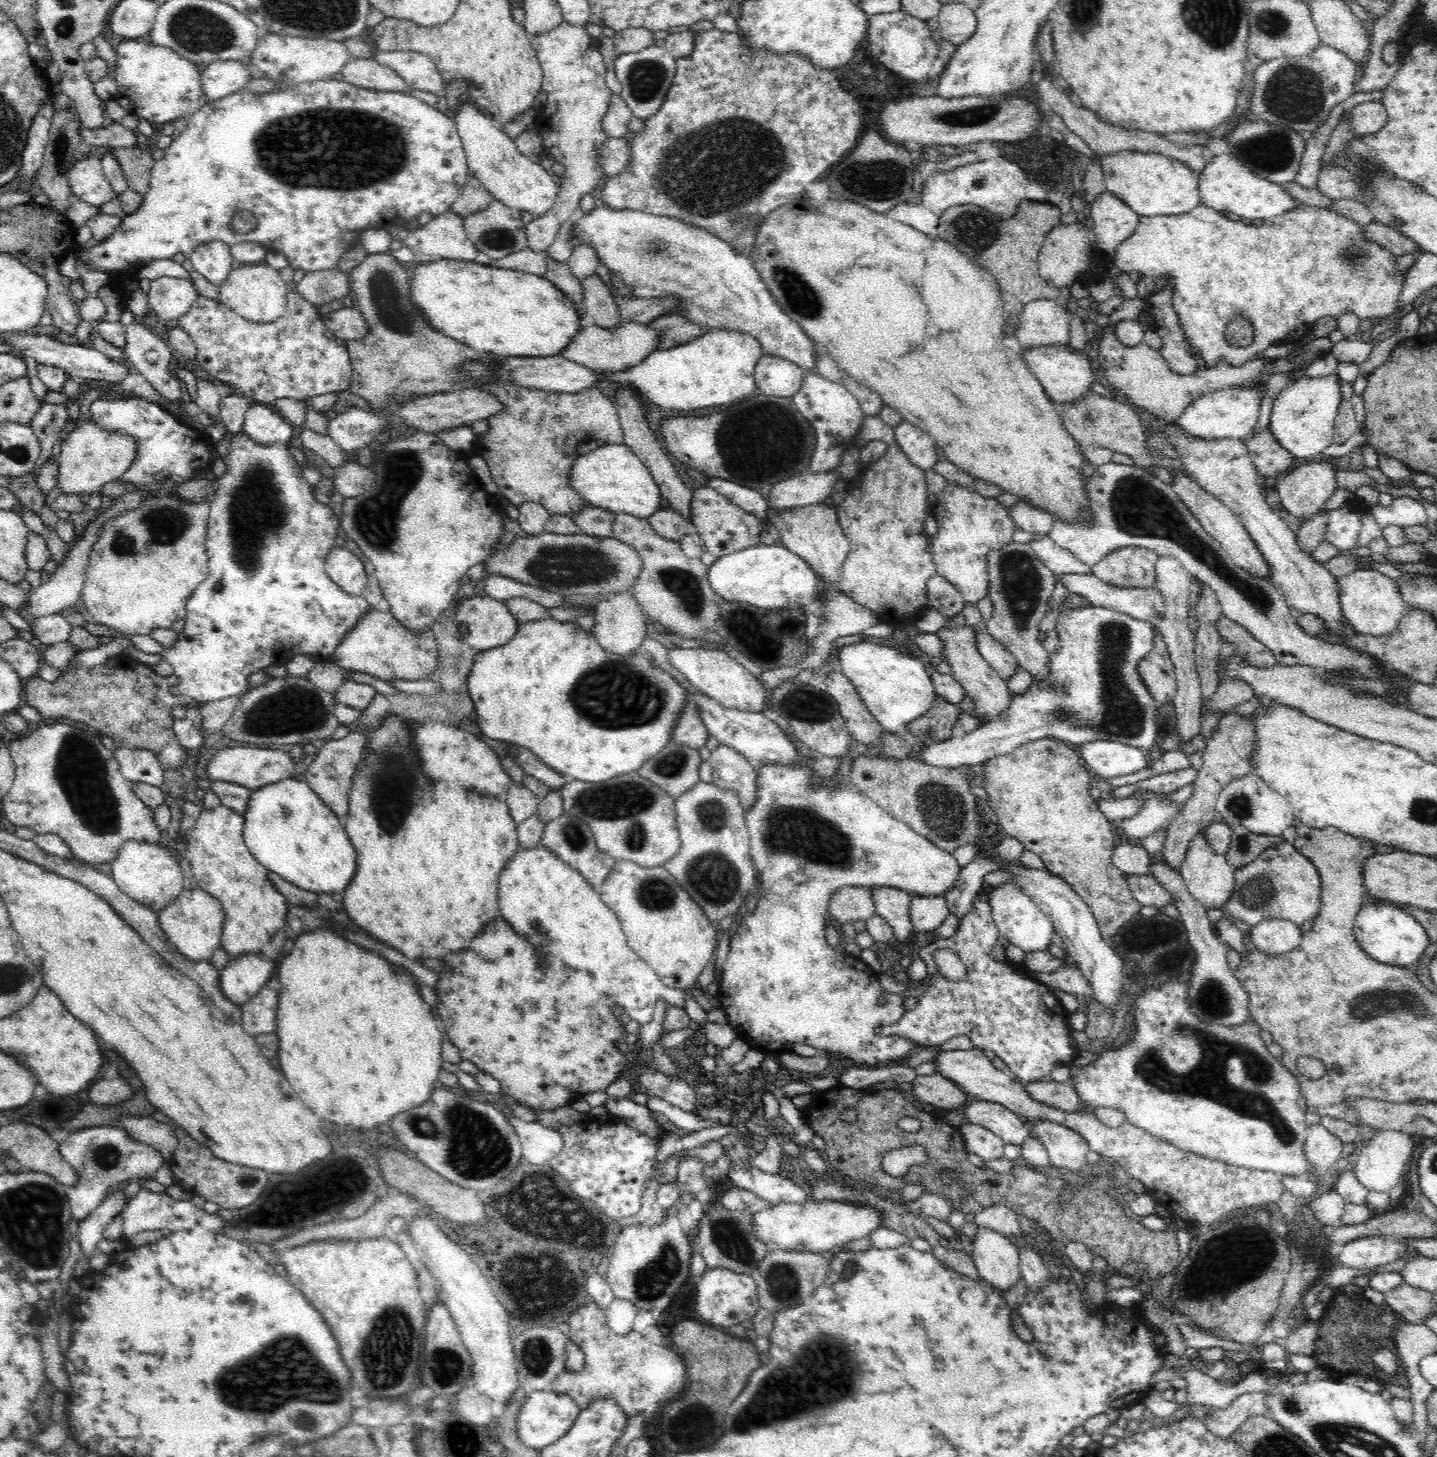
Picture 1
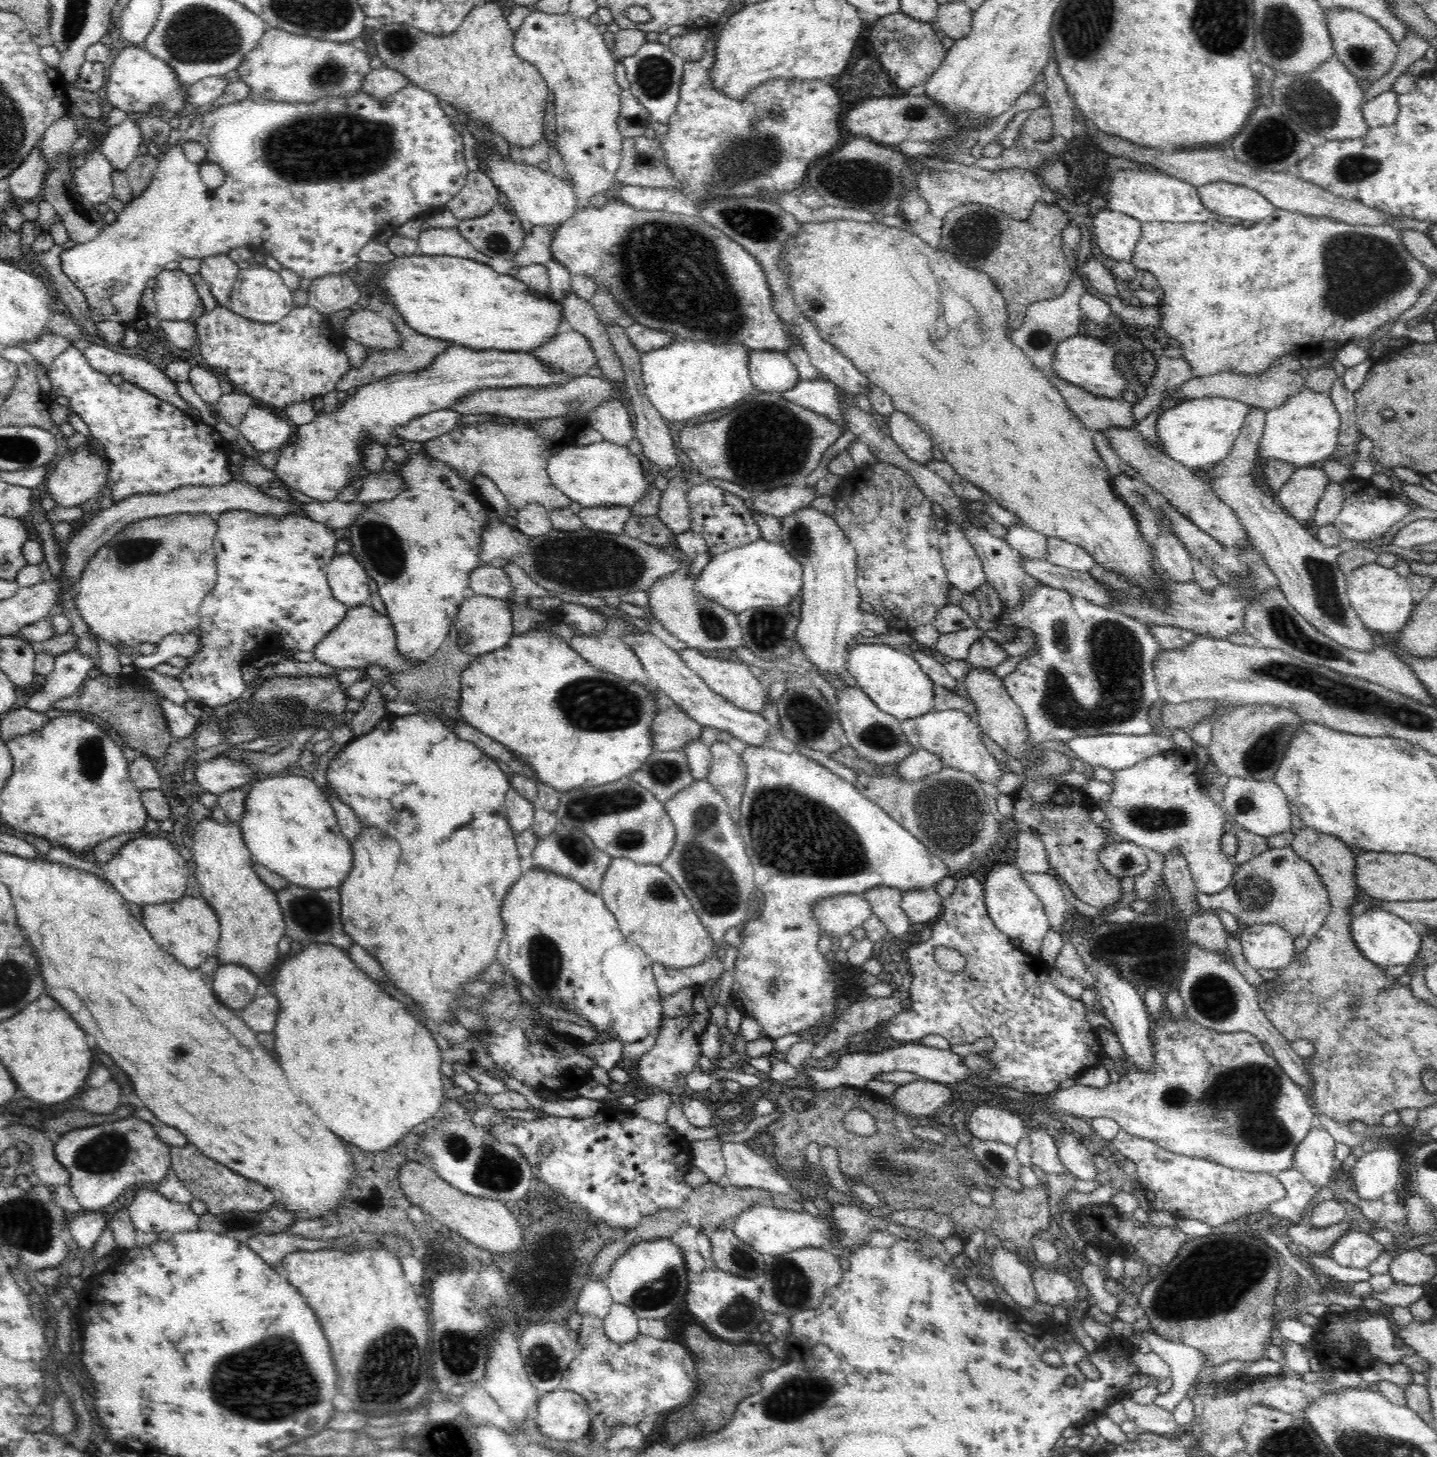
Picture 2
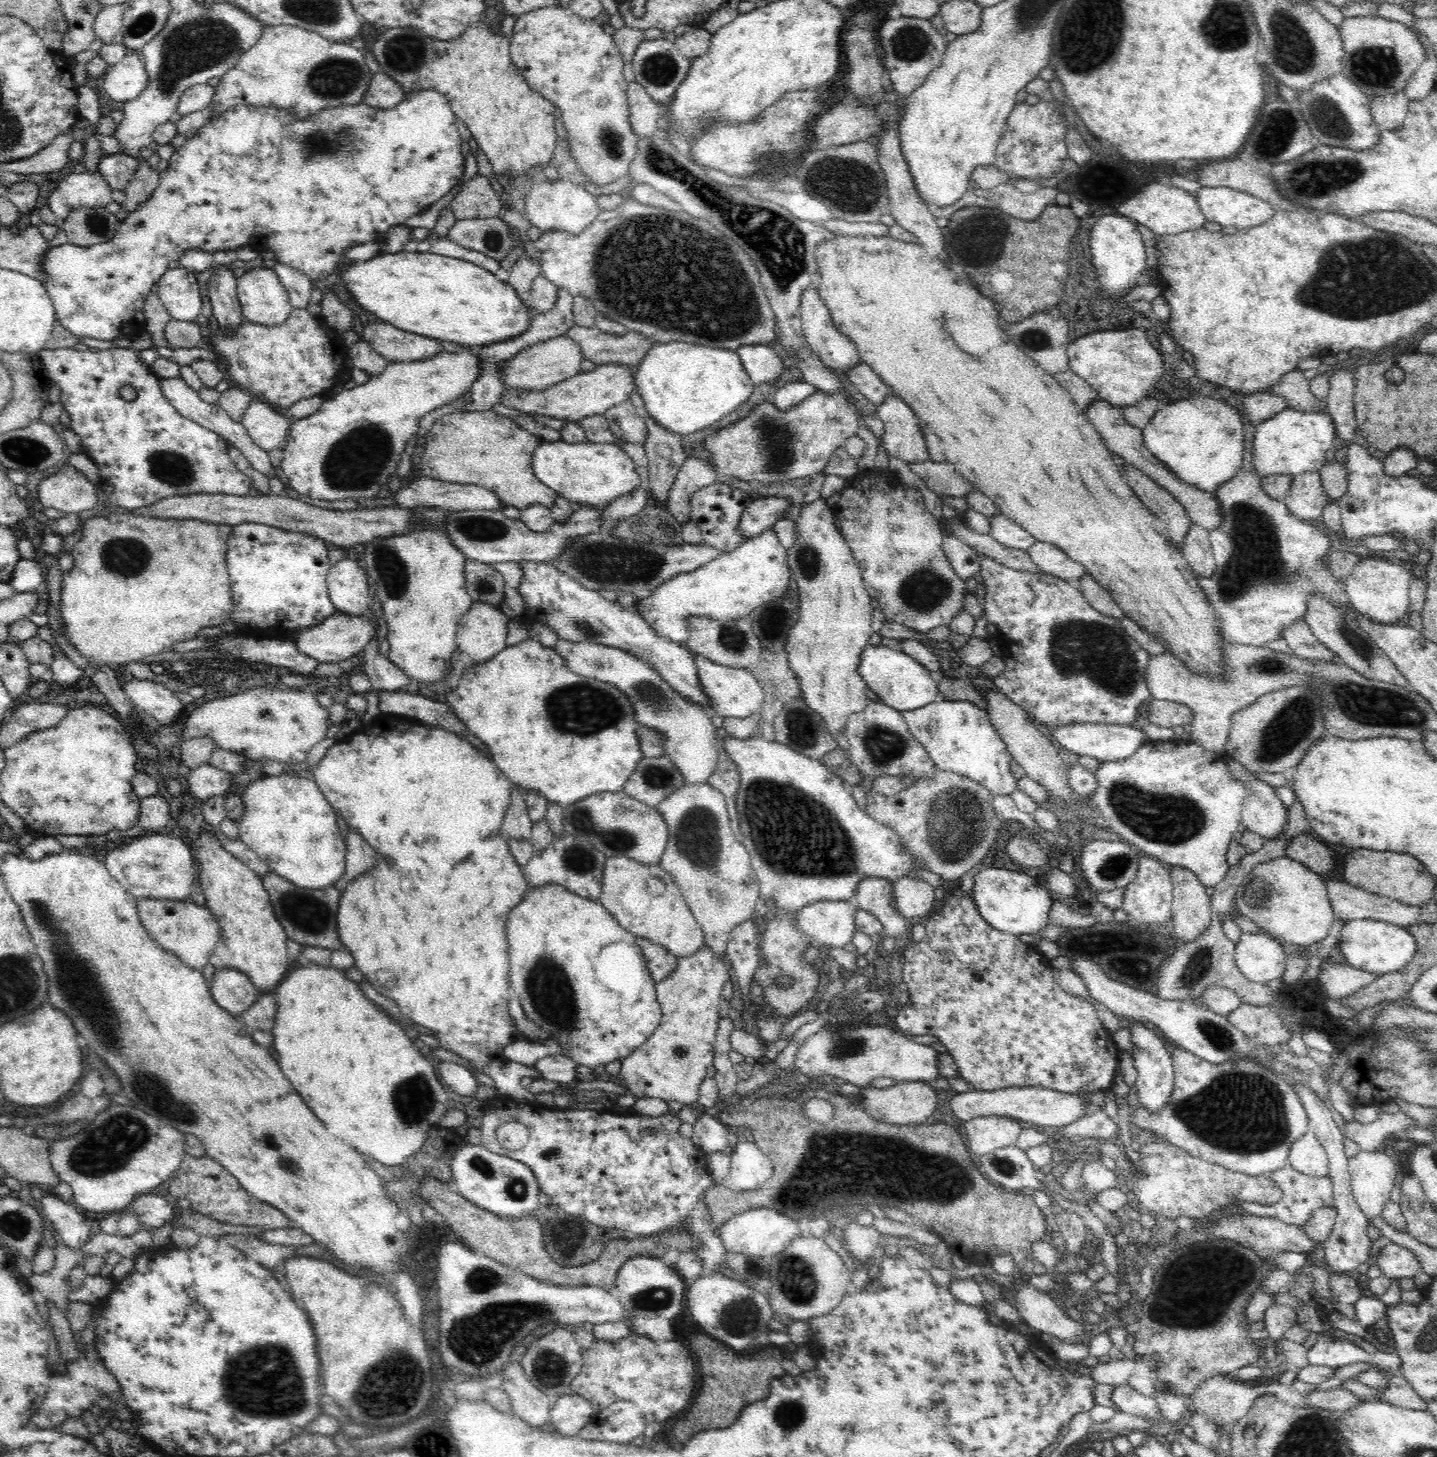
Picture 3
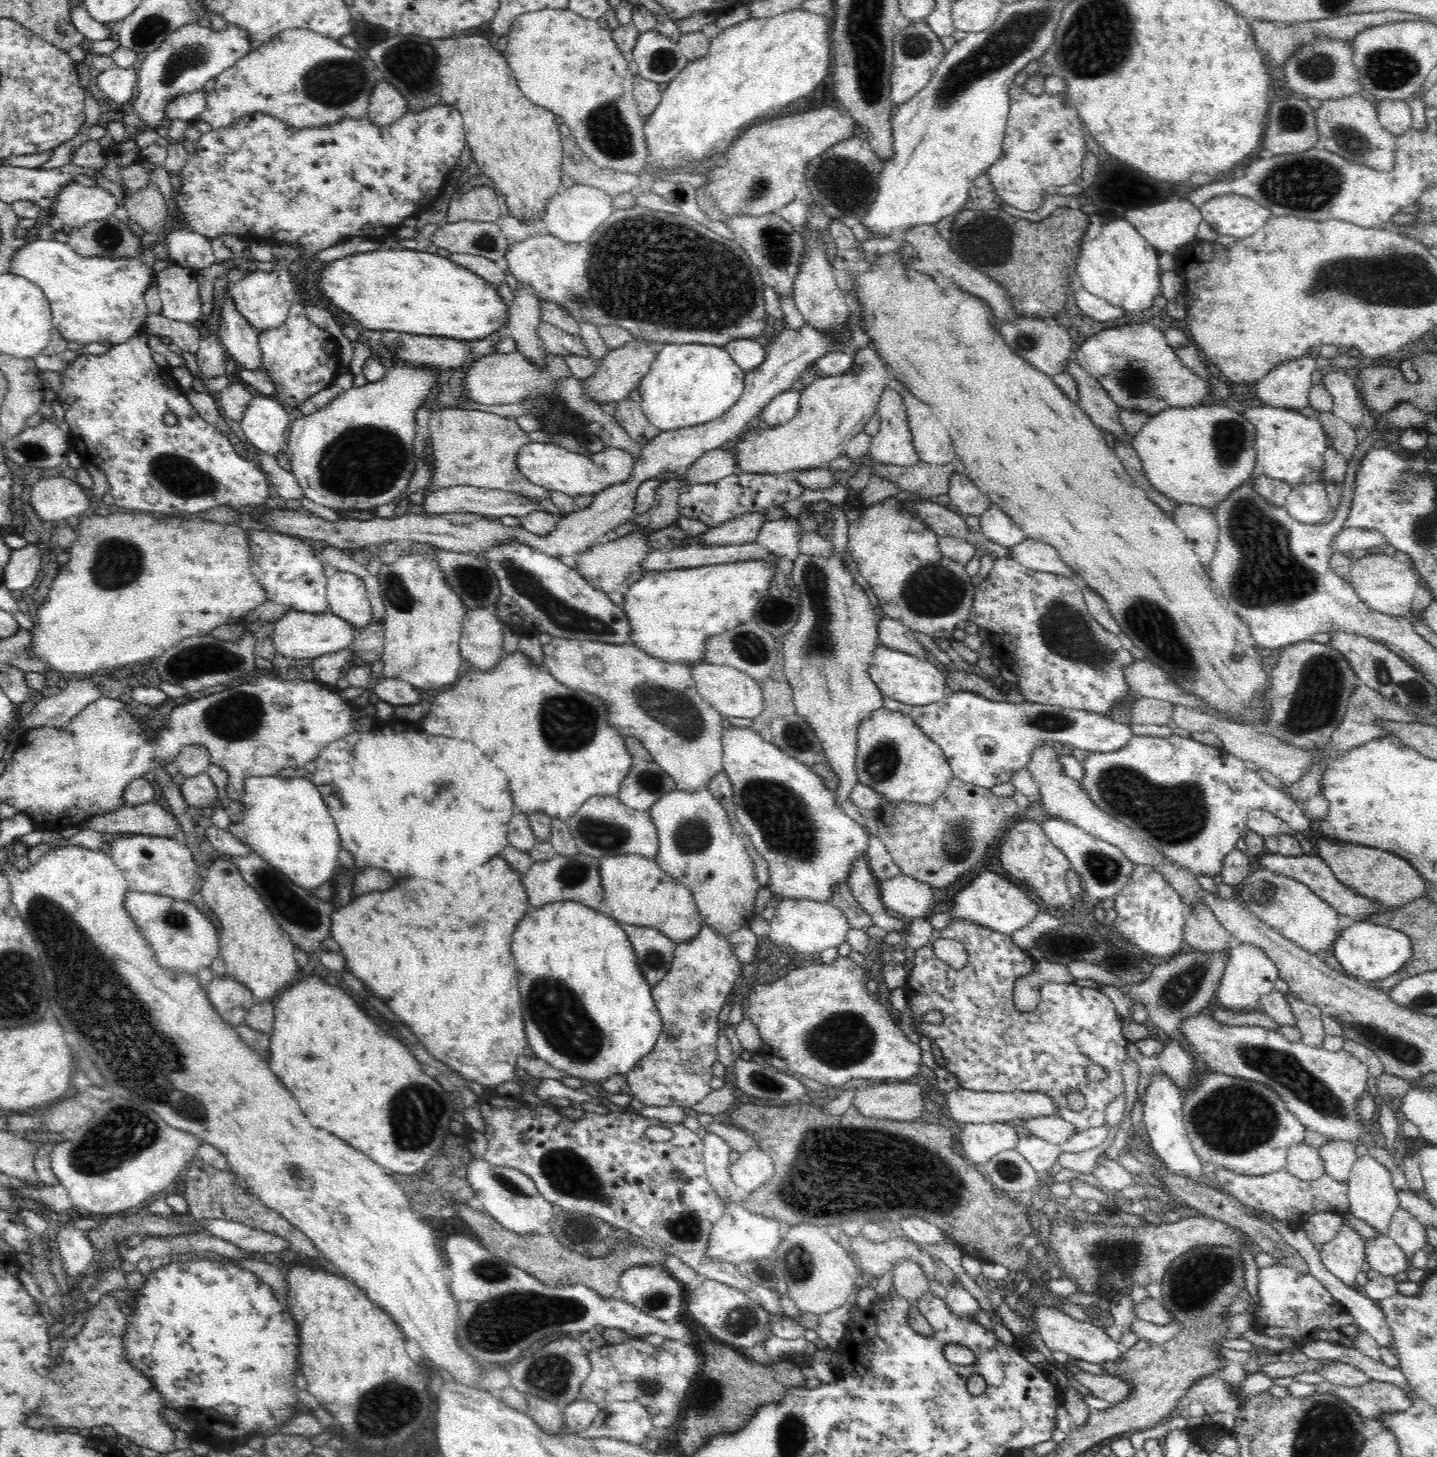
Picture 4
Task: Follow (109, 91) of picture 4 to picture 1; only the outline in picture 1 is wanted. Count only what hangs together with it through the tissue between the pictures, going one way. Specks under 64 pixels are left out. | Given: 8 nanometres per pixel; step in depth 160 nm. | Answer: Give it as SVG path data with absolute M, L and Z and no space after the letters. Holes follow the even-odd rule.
M134 39L122 41L116 50L115 60L116 85L118 88L116 100L127 110L127 114L137 115L148 121L172 122L176 118L187 119L200 110L209 102L207 96L202 91L203 70L193 62L182 58L173 50L156 46L153 42L138 41Z

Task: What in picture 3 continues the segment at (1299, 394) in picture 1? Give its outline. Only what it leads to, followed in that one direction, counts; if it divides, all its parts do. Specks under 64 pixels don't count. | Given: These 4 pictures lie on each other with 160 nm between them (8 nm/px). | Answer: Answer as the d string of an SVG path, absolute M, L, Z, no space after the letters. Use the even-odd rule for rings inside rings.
M1288 407L1256 426L1253 466L1256 467L1256 473L1261 479L1274 474L1292 474L1294 477L1319 471L1327 462L1326 452L1336 446L1336 436L1336 428L1328 412L1304 413Z

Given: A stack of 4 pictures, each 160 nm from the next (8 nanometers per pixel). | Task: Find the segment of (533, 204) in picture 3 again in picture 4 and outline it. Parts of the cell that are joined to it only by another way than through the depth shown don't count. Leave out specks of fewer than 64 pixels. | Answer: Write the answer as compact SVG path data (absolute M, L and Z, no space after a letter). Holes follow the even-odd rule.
M576 184L563 188L546 204L545 216L541 219L548 232L564 242L584 242L614 213L612 197L594 186Z

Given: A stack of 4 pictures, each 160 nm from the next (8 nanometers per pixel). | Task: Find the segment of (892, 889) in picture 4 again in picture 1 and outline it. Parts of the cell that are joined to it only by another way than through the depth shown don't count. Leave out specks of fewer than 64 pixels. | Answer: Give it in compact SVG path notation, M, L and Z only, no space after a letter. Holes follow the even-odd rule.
M913 894L910 917L914 932L933 933L951 914L944 896L924 896Z

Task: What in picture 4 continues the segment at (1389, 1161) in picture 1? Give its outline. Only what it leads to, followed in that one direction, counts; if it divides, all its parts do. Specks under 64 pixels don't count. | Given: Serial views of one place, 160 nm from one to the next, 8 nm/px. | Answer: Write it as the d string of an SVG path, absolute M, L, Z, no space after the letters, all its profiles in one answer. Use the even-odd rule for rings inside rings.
M1369 1153L1360 1156L1354 1162L1354 1168L1348 1182L1349 1213L1358 1220L1364 1220L1375 1228L1380 1235L1388 1236L1392 1214L1399 1208L1399 1198L1396 1188L1393 1186L1393 1179L1390 1170L1377 1160L1374 1160Z

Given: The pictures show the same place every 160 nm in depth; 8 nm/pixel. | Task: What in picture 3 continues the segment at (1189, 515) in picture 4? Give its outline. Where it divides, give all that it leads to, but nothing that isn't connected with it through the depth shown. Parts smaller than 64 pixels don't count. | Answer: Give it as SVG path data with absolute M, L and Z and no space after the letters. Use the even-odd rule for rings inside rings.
M1191 523L1183 540L1183 557L1192 566L1197 576L1209 577L1215 571L1216 562L1211 550L1209 532L1196 523Z

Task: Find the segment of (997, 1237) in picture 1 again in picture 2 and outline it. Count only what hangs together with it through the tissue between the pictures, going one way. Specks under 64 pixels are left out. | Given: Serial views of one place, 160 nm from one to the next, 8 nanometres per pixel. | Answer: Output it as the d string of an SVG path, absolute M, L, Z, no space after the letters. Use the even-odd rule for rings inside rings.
M998 1247L991 1258L990 1275L994 1277L1000 1286L1004 1288L1006 1294L1016 1302L1016 1307L1032 1308L1038 1302L1038 1293L1032 1278L1032 1268L1029 1264L1020 1261L1020 1255L1015 1252L1008 1251L1004 1247Z

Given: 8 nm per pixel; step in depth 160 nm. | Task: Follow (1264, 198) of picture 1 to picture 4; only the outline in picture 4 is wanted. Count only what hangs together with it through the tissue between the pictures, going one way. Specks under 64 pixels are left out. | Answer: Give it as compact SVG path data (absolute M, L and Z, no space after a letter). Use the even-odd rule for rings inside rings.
M1224 194L1208 200L1201 214L1219 236L1242 239L1256 234L1272 217L1268 209L1240 194Z

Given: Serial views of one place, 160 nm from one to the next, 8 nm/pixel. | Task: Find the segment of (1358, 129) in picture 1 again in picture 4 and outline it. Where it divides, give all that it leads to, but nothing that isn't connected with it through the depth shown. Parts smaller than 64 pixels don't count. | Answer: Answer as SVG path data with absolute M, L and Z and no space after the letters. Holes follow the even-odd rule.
M1379 101L1376 110L1380 124L1395 137L1408 132L1412 127L1412 113L1408 101Z

